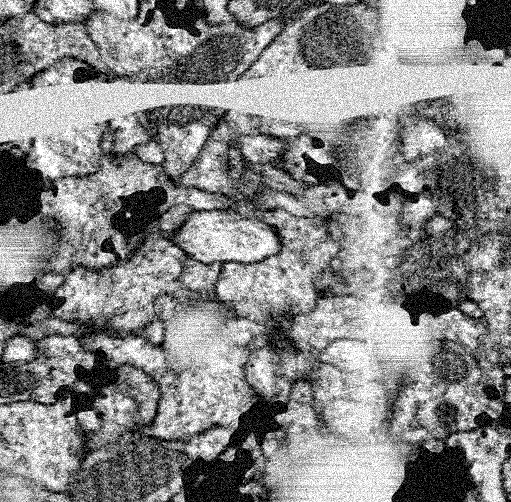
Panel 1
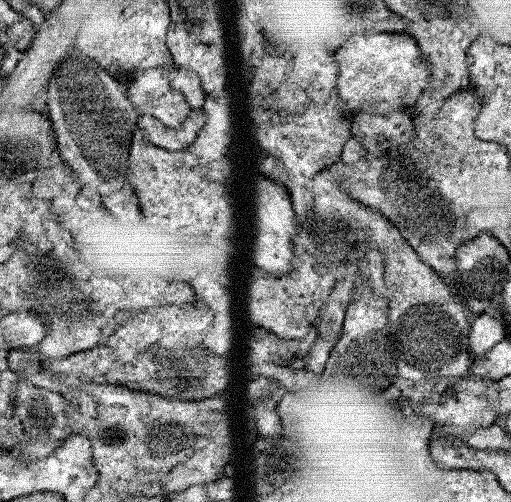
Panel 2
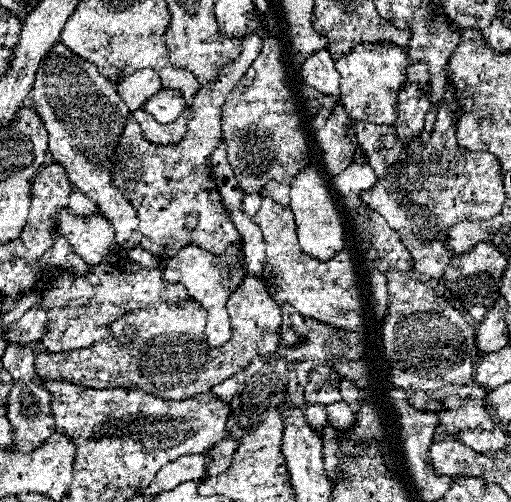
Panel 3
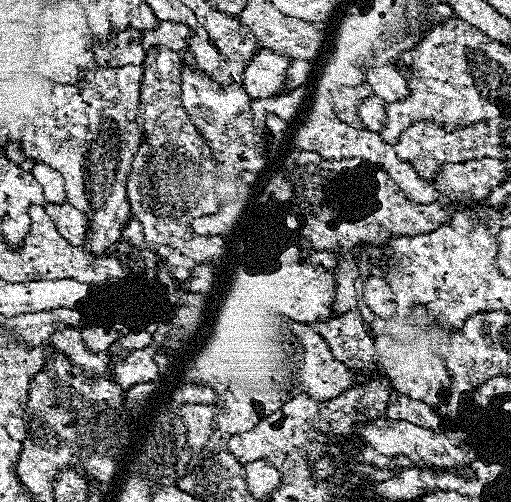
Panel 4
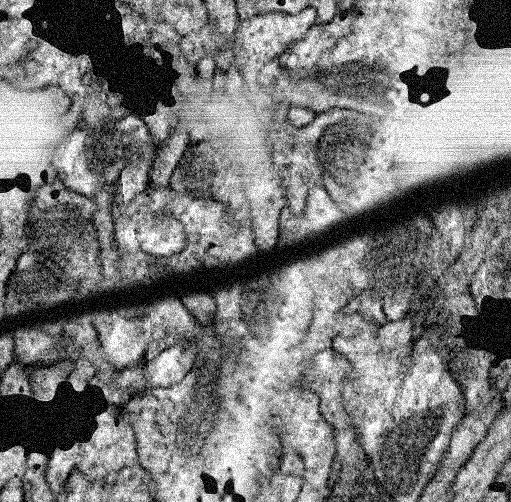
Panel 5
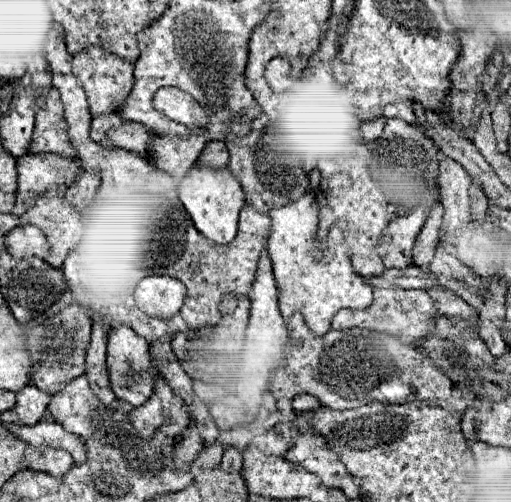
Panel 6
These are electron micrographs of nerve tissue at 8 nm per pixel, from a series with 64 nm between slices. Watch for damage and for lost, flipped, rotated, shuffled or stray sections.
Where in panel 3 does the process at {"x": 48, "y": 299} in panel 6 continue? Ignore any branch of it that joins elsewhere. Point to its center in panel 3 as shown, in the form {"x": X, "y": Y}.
{"x": 474, "y": 282}

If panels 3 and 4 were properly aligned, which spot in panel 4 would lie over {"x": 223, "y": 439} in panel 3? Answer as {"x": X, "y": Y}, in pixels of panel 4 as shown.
{"x": 86, "y": 229}

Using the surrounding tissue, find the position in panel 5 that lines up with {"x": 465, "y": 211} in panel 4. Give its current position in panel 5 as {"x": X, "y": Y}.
{"x": 268, "y": 423}

